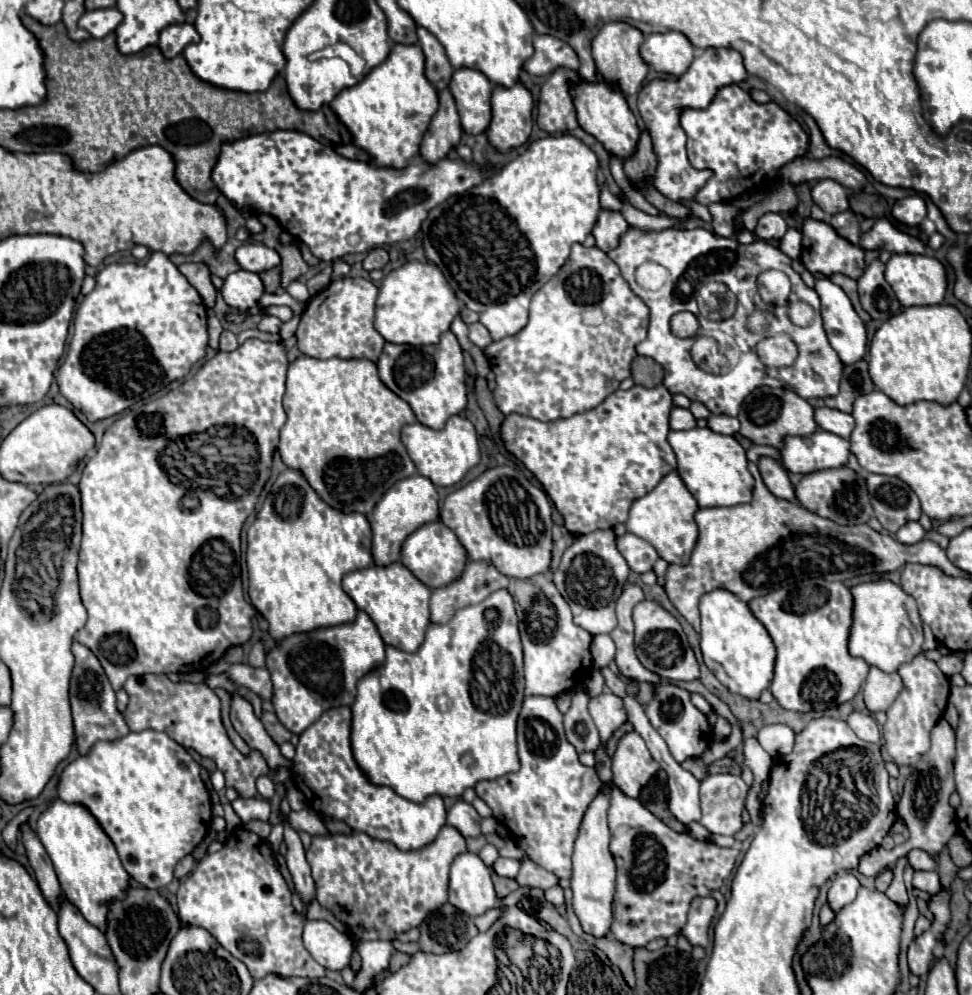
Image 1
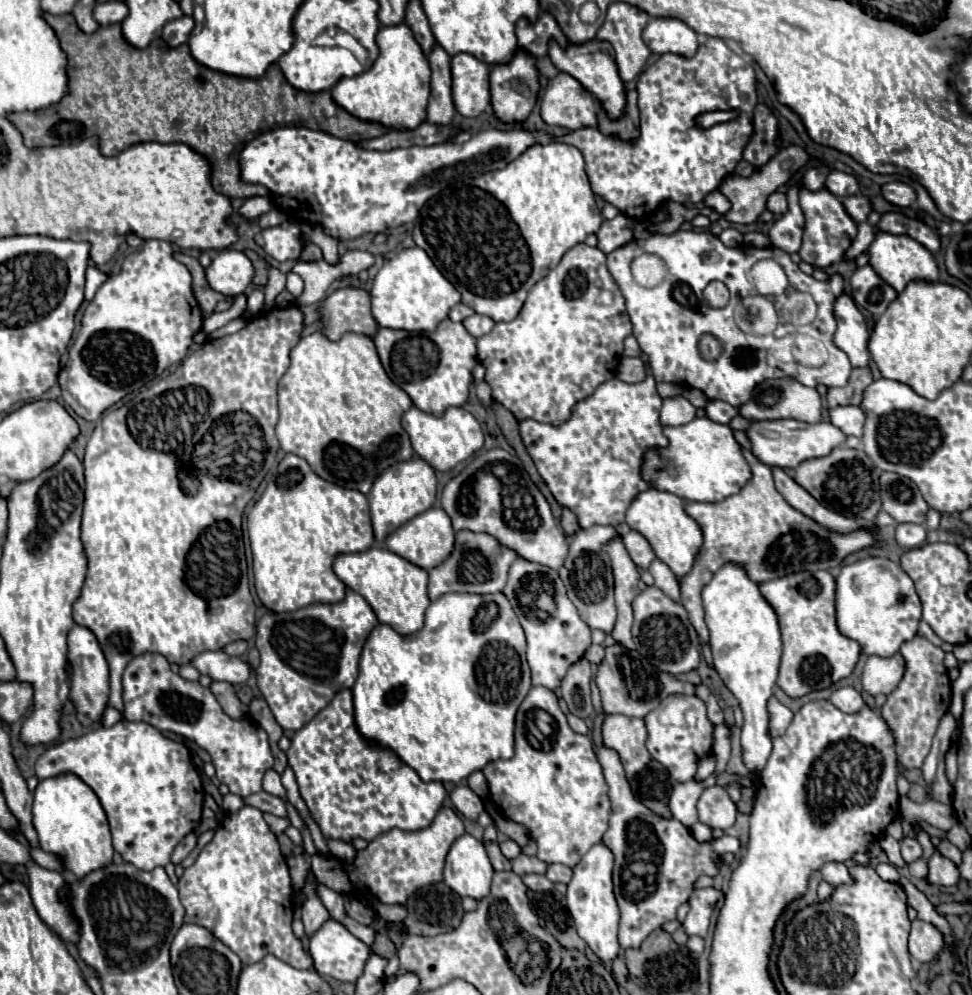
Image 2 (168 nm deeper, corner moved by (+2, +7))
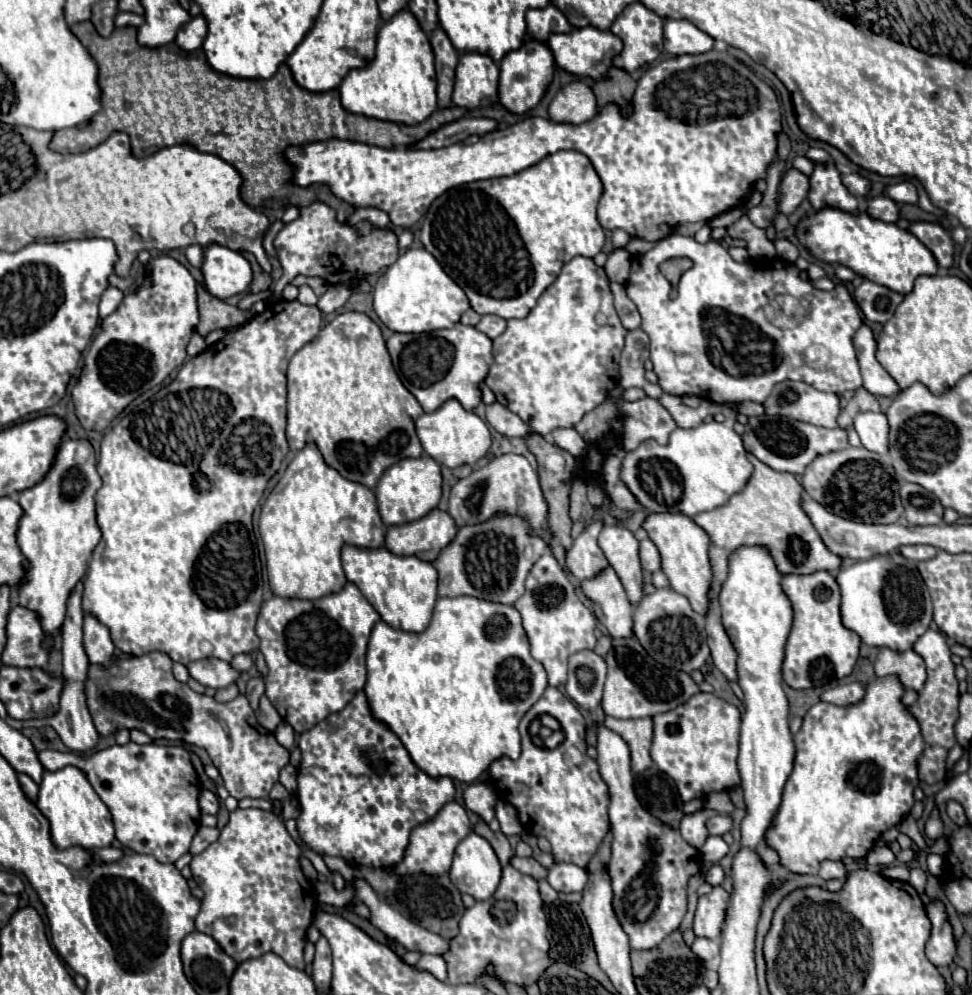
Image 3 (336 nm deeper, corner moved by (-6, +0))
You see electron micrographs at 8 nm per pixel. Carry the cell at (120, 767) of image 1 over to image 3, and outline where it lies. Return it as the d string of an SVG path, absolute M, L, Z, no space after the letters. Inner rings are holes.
M130 742L126 746L116 744L90 756L42 750L38 752L38 758L46 770L58 770L72 764L88 776L96 794L108 806L116 828L116 838L124 848L138 854L150 854L164 864L176 862L188 852L200 826L200 786L190 754L182 746L138 746Z

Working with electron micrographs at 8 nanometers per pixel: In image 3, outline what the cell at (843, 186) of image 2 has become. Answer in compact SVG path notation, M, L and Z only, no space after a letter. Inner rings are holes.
M860 174L842 176L842 182L846 184L846 188L850 188L850 192L854 192L854 196L866 196L870 192L870 182Z

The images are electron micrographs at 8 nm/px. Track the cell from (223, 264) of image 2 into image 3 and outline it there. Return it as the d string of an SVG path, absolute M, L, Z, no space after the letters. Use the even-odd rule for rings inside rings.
M208 244L202 248L204 260L202 260L202 276L206 290L216 298L230 298L234 294L248 292L248 286L252 282L252 268L248 260L220 244Z

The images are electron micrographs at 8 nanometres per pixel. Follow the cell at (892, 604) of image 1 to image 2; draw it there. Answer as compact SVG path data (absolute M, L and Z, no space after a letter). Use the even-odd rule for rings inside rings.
M868 557L842 567L836 577L836 617L844 637L860 643L866 655L892 657L900 645L914 639L920 623L920 599L912 579L890 559Z

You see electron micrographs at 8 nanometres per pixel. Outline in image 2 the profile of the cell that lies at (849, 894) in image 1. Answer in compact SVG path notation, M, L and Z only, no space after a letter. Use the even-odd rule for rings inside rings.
M826 863L822 869L820 869L822 877L826 883L830 883L832 887L838 887L838 885L852 885L854 883L854 877L850 875L848 867L844 863Z

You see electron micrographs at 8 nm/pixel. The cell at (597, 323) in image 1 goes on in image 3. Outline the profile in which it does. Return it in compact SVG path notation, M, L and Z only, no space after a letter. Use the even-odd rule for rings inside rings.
M576 256L562 266L558 278L546 288L530 314L522 320L508 320L506 332L494 340L494 362L486 386L496 394L498 402L542 436L548 436L554 428L572 428L586 412L602 404L608 392L618 384L618 360L624 348L624 336L626 330L614 310L610 280L604 268L596 266L592 258ZM598 316L604 316L602 324Z

